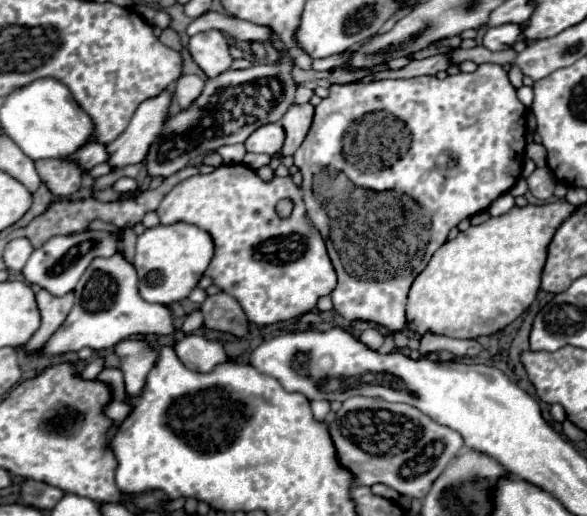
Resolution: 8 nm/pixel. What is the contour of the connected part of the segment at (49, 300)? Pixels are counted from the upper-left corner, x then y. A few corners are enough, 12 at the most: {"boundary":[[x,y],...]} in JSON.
{"boundary":[[38,289],[42,325],[24,345],[38,353],[46,339],[64,323],[74,305],[74,291],[54,297]]}

